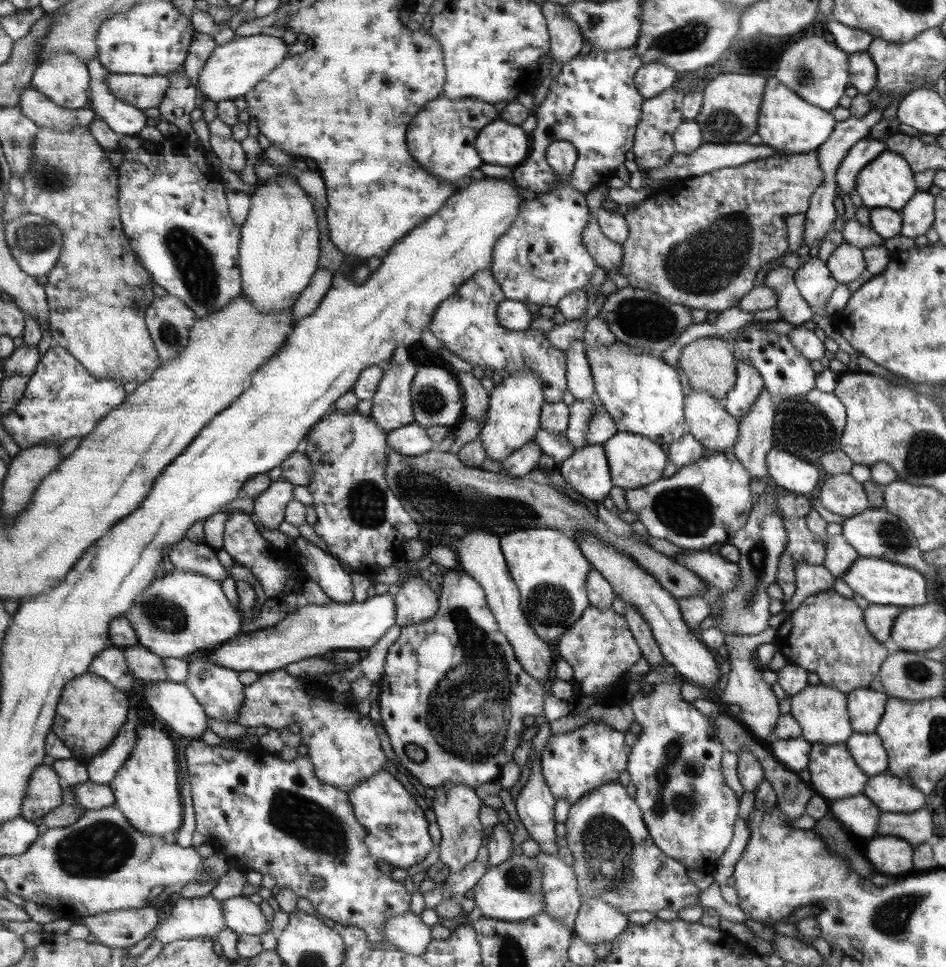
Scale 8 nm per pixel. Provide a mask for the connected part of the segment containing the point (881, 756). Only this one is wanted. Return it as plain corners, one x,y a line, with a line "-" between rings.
853,732
844,744
848,747
849,754
856,761
856,765
869,777
887,768
887,756
878,734

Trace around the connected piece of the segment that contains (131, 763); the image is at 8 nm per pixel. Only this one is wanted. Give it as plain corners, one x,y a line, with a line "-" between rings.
144,724
137,727
137,741
135,748
131,749
129,759
119,769
117,776
111,782
111,788
116,795
116,807
119,807
127,819
129,825
145,835
163,837
176,834
181,824
181,802
177,780
175,780
175,750
167,733
161,730
153,730

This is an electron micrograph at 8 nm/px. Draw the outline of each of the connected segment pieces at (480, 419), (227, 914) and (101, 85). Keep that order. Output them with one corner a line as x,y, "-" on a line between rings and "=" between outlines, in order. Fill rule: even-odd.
458,371
457,382
460,383
461,390
464,390
465,416
481,427
487,416
487,391
481,387
471,372
=
231,897
219,902
225,927
237,936
257,935
260,938
263,932
271,928
271,922
270,926
267,926
267,920
259,906
253,904
248,897
=
98,58
91,60
88,68
92,75
90,101
97,117
109,123
109,126
119,134
137,135
147,120
144,112
114,96
106,84
106,76
111,73

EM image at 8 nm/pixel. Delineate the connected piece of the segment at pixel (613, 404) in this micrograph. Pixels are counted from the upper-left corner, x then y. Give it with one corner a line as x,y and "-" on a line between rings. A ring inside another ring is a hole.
617,341
609,346
583,343
583,351
594,382
595,397
615,422
617,432
639,434
651,442
668,445
687,433
685,395
675,367
663,362
659,356
626,345
617,346

